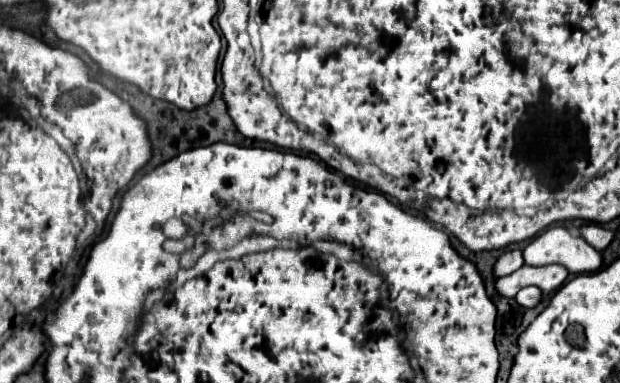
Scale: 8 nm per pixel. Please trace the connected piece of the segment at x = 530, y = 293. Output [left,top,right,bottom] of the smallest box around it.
[514,287,542,307]

